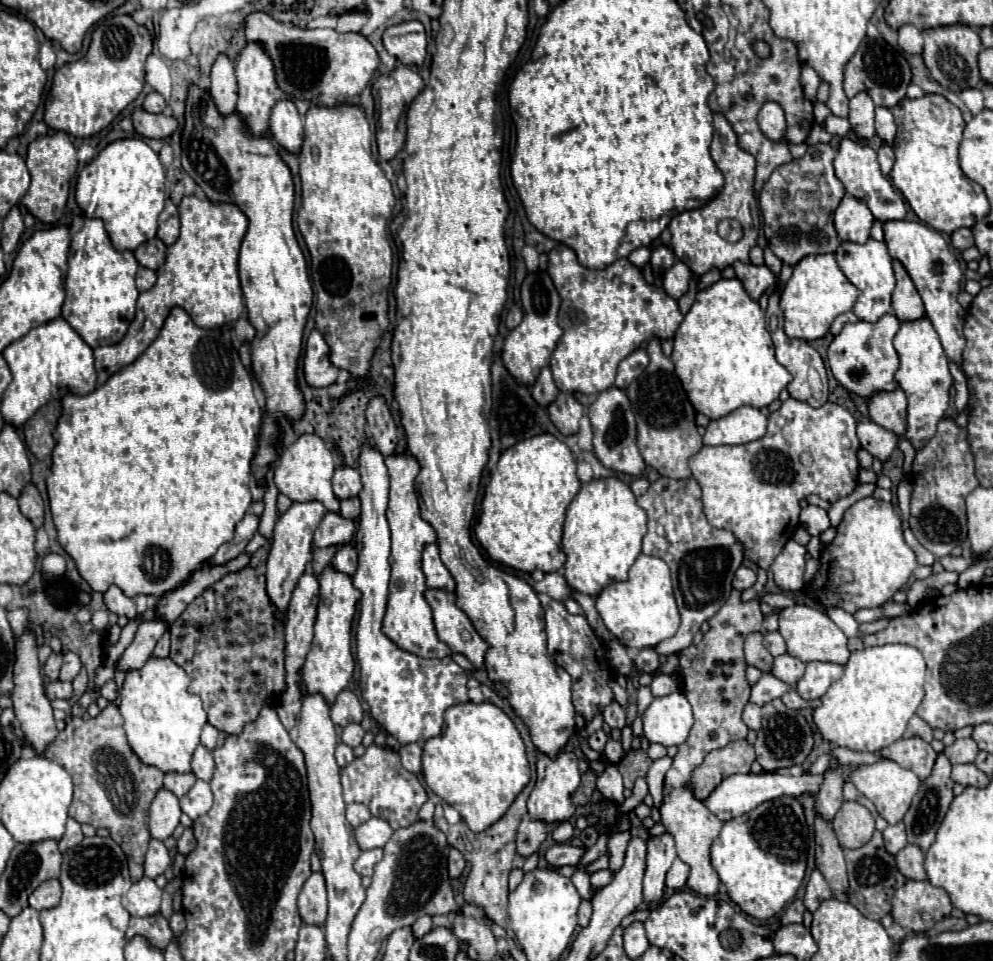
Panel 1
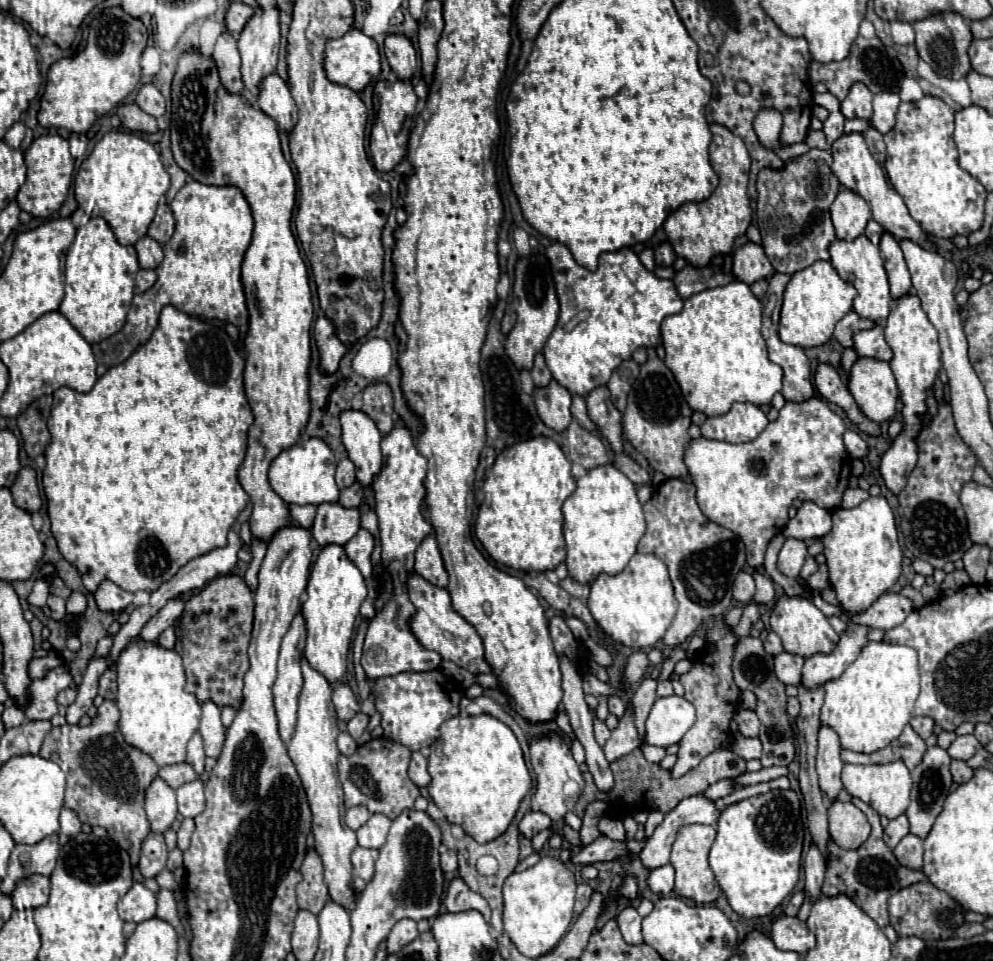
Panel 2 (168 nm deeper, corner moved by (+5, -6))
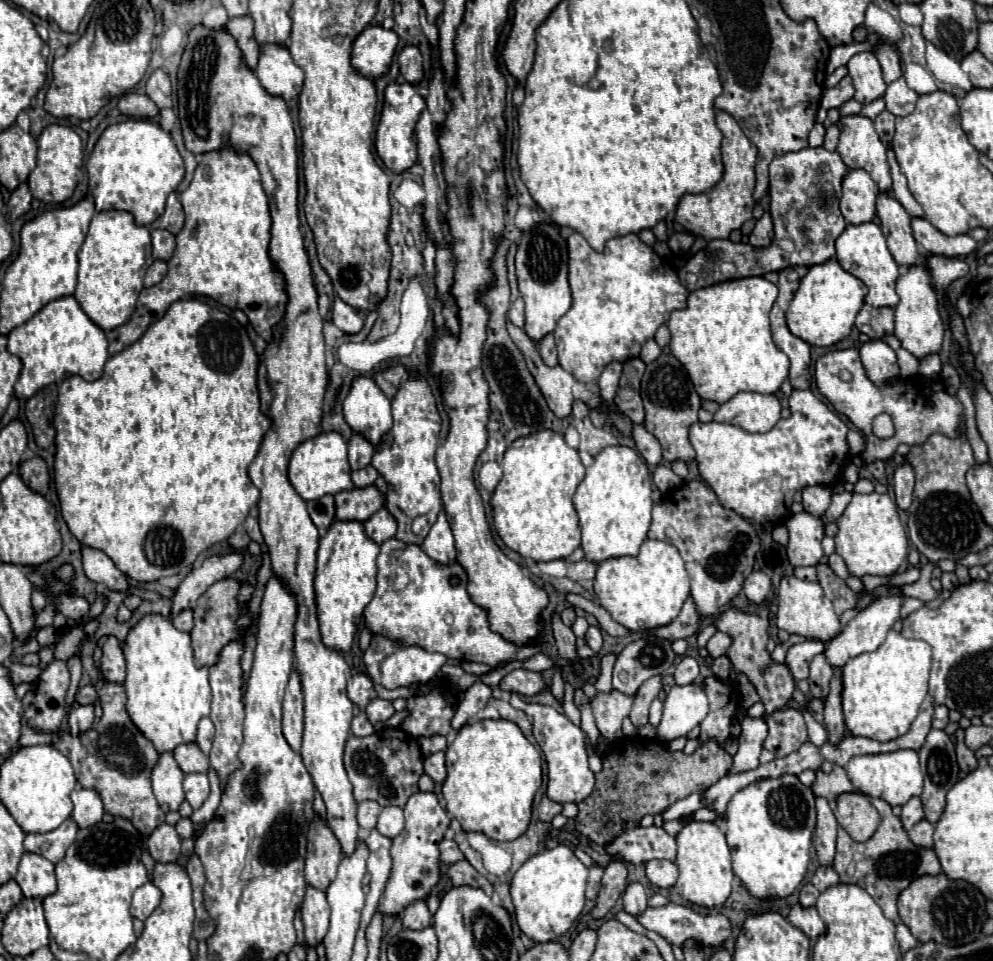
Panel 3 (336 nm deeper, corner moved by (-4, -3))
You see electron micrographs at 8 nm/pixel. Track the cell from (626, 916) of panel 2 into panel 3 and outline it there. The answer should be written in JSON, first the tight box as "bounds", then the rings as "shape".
{"bounds":[624,883,648,915],"shape":[[[632,883],[628,885],[628,889],[624,891],[624,911],[630,915],[640,915],[648,905],[646,905],[646,893],[644,887],[640,883]]]}

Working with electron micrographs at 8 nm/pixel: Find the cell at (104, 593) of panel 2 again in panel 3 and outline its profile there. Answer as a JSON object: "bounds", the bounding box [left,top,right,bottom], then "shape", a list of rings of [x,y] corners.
{"bounds":[82,547,128,591],"shape":[[[84,547],[82,549],[82,561],[84,561],[84,573],[90,581],[106,585],[110,591],[128,591],[128,581],[122,571],[116,569],[112,559],[96,549]]]}

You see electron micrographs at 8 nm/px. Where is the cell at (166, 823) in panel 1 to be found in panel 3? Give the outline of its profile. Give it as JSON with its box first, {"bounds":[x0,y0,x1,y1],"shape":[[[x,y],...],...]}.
{"bounds":[152,753,184,813],"shape":[[[172,753],[160,755],[160,761],[152,771],[152,787],[156,801],[164,813],[180,809],[184,801],[182,781],[184,781],[184,773],[180,771]]]}

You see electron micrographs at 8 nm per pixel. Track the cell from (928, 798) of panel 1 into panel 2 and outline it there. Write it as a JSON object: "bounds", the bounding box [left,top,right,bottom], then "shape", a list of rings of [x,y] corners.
{"bounds":[907,746,953,838],"shape":[[[931,746],[925,750],[923,754],[923,760],[913,768],[911,772],[911,778],[913,778],[913,788],[911,788],[911,804],[907,808],[907,818],[909,818],[909,824],[911,824],[911,834],[917,834],[921,838],[925,838],[935,822],[935,818],[939,816],[941,808],[943,808],[943,800],[947,798],[949,794],[949,788],[953,784],[951,780],[951,772],[949,772],[949,754],[947,750],[939,748],[939,746]]]}

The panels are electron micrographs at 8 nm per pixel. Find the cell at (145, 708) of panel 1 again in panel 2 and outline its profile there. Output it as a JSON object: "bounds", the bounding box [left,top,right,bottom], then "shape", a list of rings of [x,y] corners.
{"bounds":[117,636,201,766],"shape":[[[137,636],[117,660],[117,708],[121,710],[119,730],[127,744],[149,754],[157,766],[185,762],[189,738],[197,732],[201,720],[201,704],[195,694],[185,690],[185,670],[181,656],[157,642],[145,642]]]}

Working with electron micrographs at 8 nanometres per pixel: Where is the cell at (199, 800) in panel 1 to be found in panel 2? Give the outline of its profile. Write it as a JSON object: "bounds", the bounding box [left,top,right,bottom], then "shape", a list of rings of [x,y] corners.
{"bounds":[177,780,205,818],"shape":[[[193,780],[177,788],[177,806],[179,812],[185,818],[195,818],[199,812],[205,808],[205,798],[203,798],[203,782]]]}

